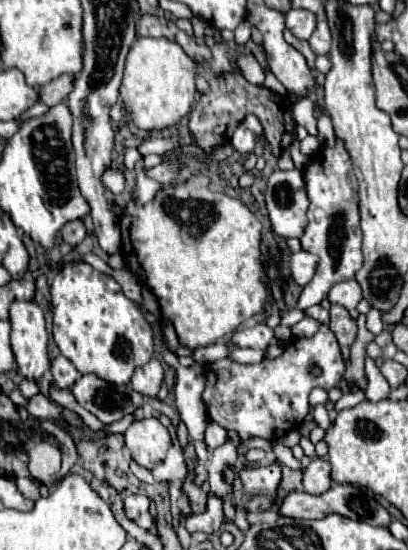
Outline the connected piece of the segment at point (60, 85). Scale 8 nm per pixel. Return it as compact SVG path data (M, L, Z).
M61 75L61 77L49 81L47 85L41 85L39 87L39 101L45 103L47 107L61 103L71 91L71 83L73 83L73 75Z

